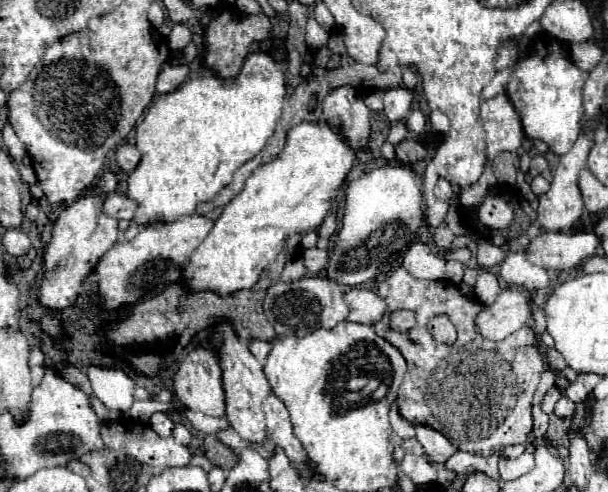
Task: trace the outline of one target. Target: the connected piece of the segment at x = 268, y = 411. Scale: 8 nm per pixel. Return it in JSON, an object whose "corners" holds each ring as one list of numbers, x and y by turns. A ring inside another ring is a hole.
{"corners":[[271,396,263,404,263,410,265,410,265,418,267,418,267,436,277,444,277,448,281,448,285,452,285,456,293,464,297,464,297,466,307,464,309,466,309,472,313,476,317,476,317,470,309,462,303,444,293,434,293,424,289,420,289,412,287,412,285,404,281,400,277,400,275,396]]}

